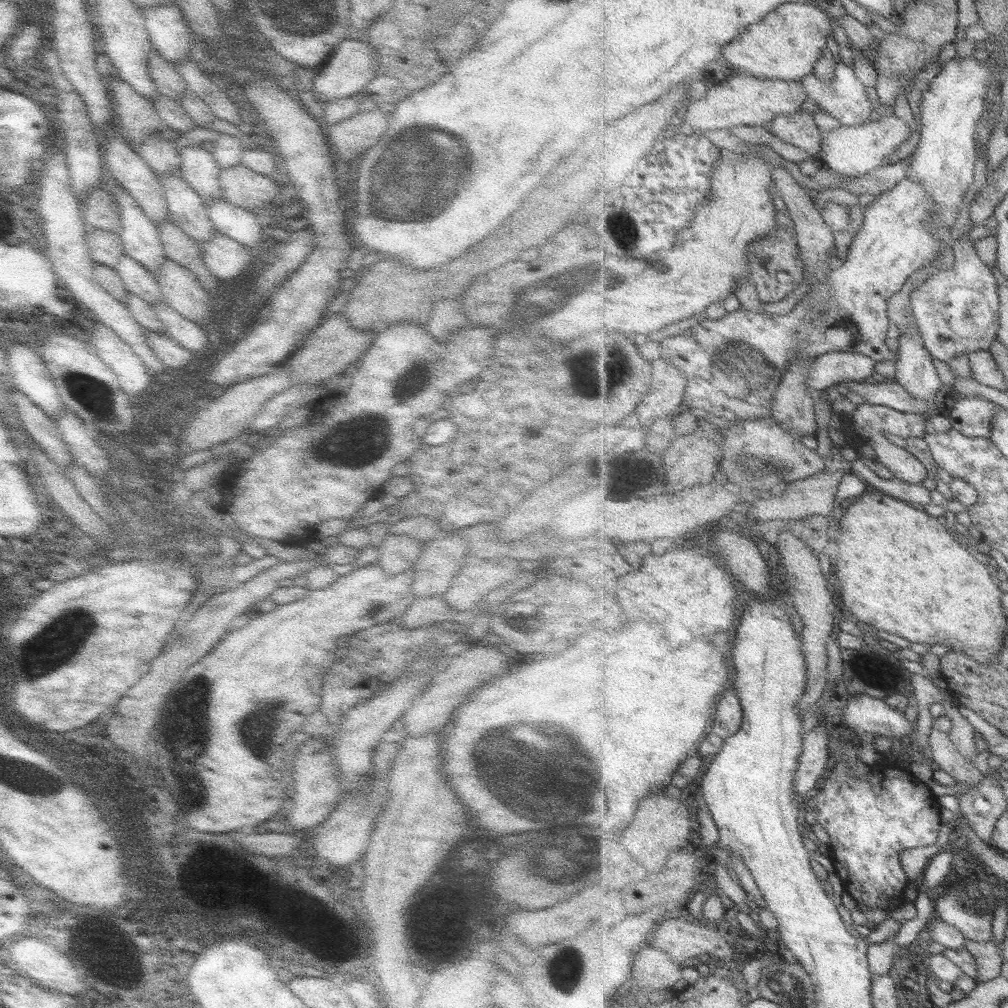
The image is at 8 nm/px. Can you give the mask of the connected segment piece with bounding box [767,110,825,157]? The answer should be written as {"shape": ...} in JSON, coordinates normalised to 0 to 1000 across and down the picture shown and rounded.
{"shape":[[[798,109],[783,114],[772,114],[762,124],[776,139],[789,143],[809,156],[813,156],[817,147],[817,129],[810,121],[809,113]]]}

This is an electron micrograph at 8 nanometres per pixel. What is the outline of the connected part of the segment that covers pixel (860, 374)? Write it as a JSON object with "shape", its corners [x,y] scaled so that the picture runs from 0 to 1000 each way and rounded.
{"shape":[[[825,349],[809,356],[803,382],[811,391],[818,385],[839,378],[864,378],[869,370],[869,357],[849,349]]]}

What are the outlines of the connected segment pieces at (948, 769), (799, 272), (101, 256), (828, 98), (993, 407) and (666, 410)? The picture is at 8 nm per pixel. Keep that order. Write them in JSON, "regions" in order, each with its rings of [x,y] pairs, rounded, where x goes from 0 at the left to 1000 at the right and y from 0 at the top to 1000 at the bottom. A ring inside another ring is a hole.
{"regions":[[[[927,722],[923,736],[926,742],[927,756],[935,762],[935,765],[946,771],[950,778],[962,778],[960,783],[965,783],[976,774],[976,768],[960,755],[960,752],[952,744],[949,744],[941,727]]],[[[773,211],[772,229],[745,244],[745,278],[750,281],[758,300],[776,300],[798,280],[801,263],[795,257],[793,232],[786,215]]],[[[94,226],[89,232],[84,232],[84,235],[94,260],[115,267],[122,250],[120,234]]],[[[832,63],[828,78],[824,81],[817,81],[809,72],[799,76],[796,81],[799,83],[804,97],[809,99],[814,106],[817,106],[819,111],[831,117],[836,124],[854,124],[870,116],[867,101],[861,95],[859,83],[849,75],[849,69],[839,63]]],[[[951,394],[942,410],[944,425],[957,432],[980,435],[985,432],[985,417],[995,403],[974,394]]],[[[660,355],[651,357],[648,378],[645,389],[641,391],[641,399],[635,403],[635,413],[641,415],[642,422],[656,415],[668,416],[681,408],[684,375],[676,365]]]]}

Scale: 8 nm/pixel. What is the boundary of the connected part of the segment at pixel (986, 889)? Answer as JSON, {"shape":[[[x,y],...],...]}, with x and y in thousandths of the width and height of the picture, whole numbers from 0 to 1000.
{"shape":[[[952,842],[944,848],[943,863],[938,872],[933,877],[937,880],[936,890],[929,895],[929,903],[935,913],[953,923],[962,933],[972,936],[984,934],[994,888],[990,870],[962,844]]]}

